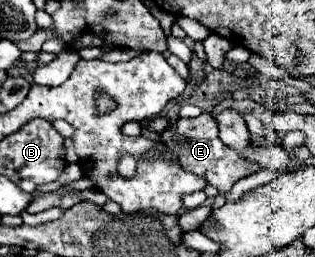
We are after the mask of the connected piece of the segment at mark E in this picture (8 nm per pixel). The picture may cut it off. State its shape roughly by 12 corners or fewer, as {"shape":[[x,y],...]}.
{"shape":[[213,116],[179,118],[161,142],[223,194],[261,170],[219,140]]}

